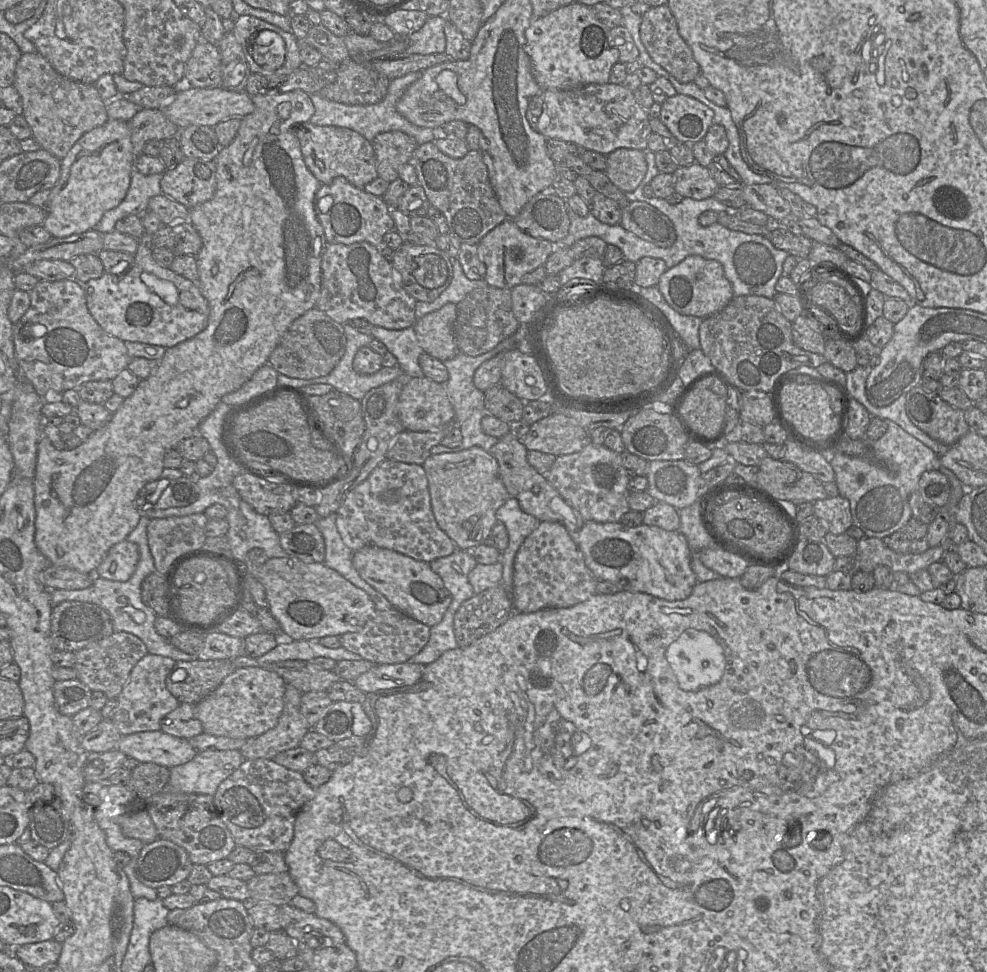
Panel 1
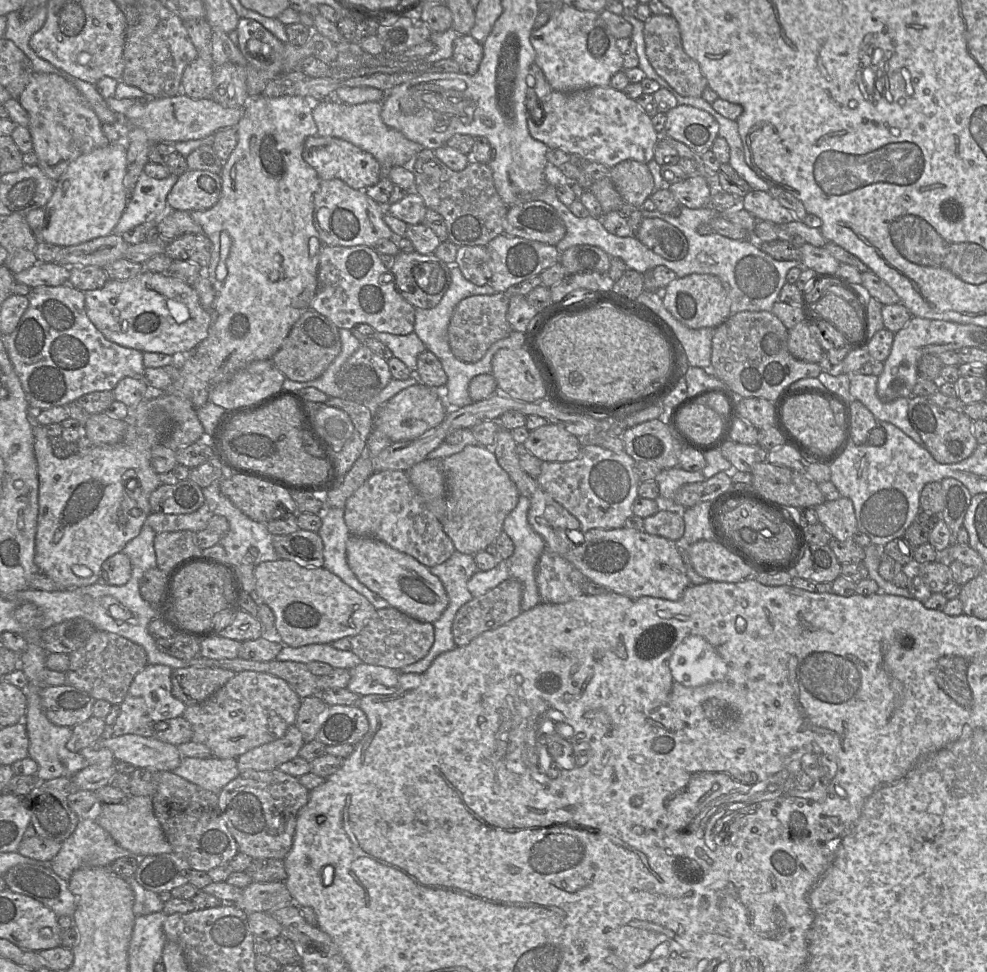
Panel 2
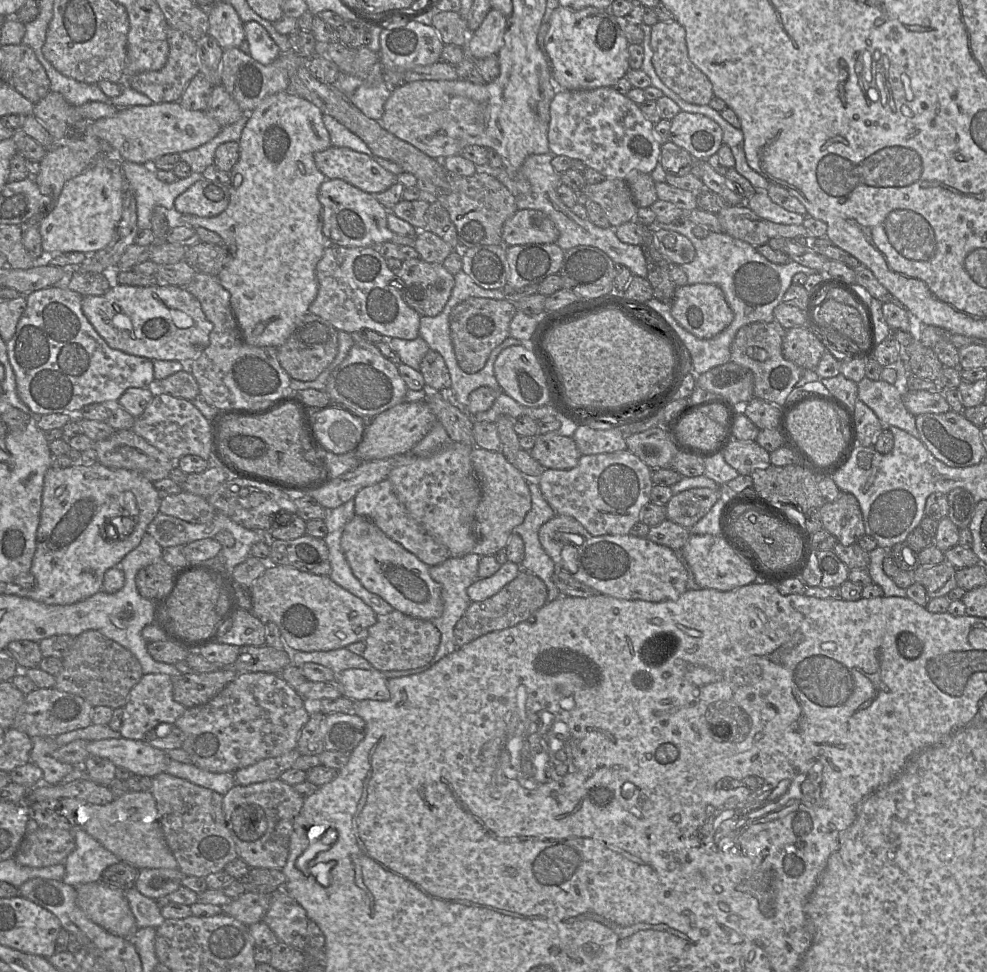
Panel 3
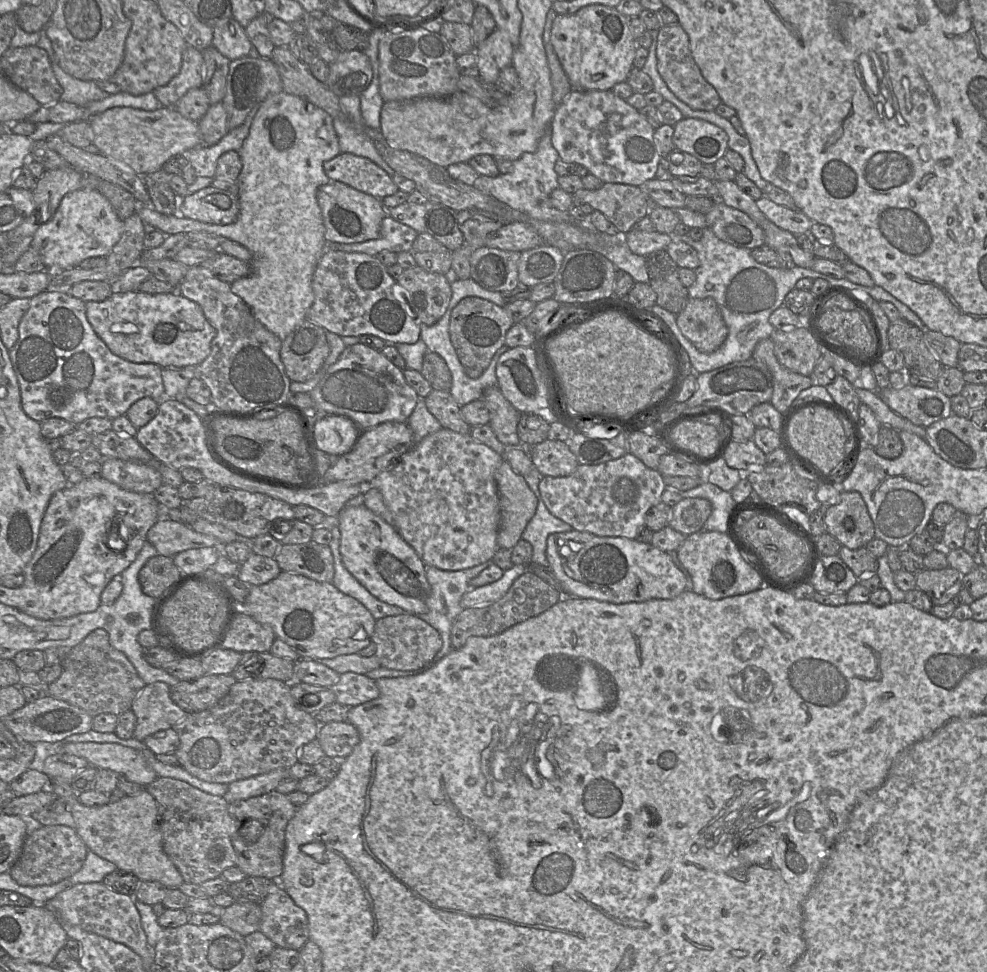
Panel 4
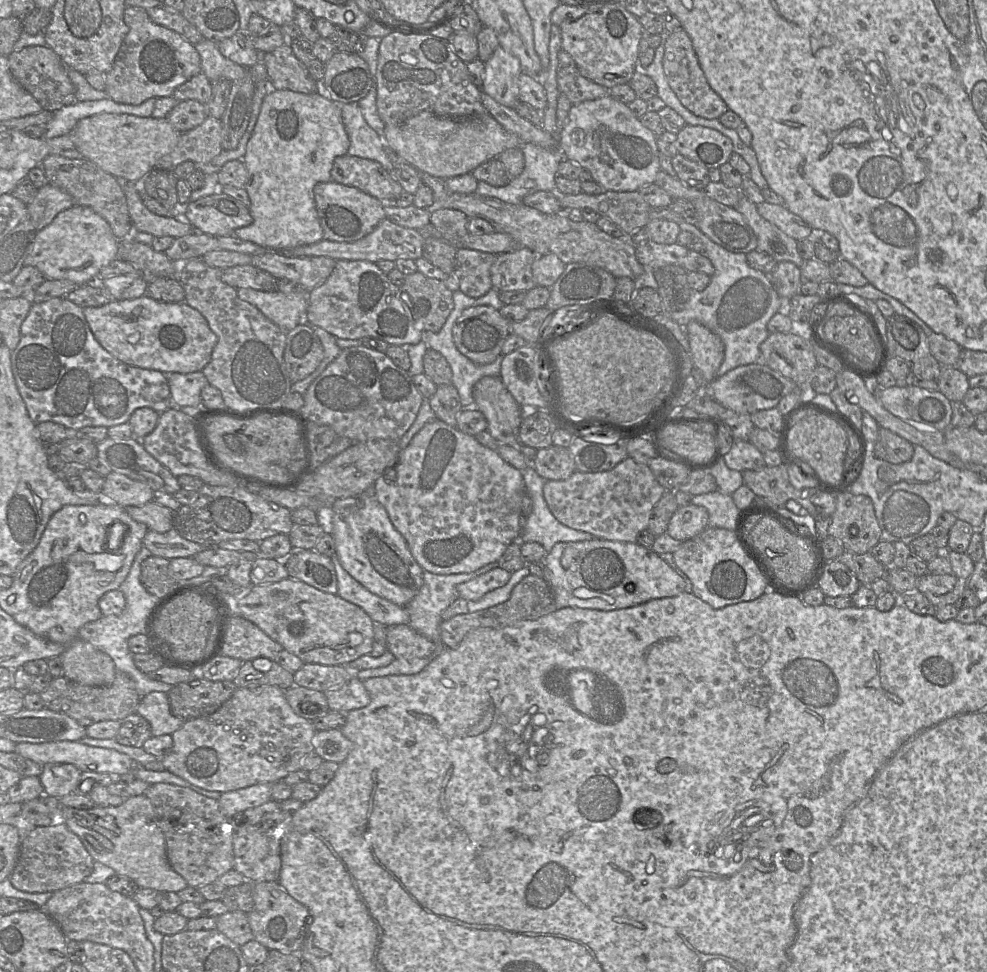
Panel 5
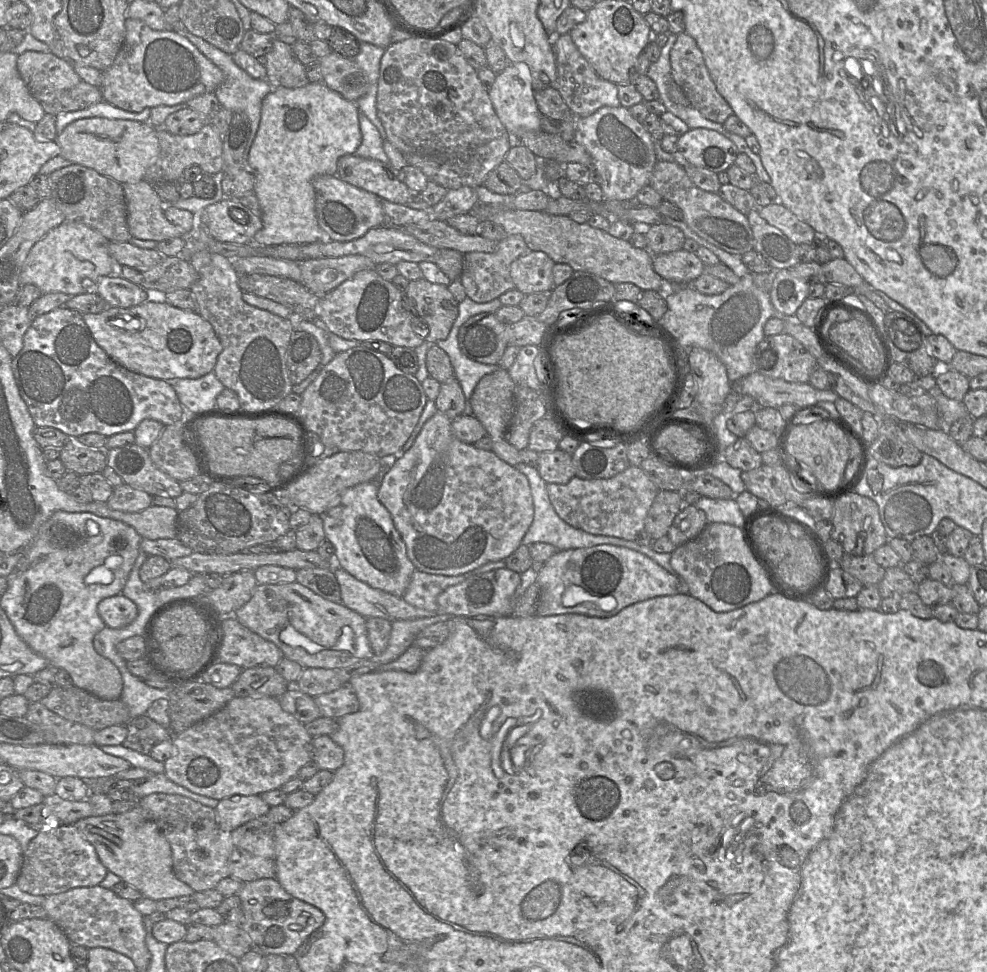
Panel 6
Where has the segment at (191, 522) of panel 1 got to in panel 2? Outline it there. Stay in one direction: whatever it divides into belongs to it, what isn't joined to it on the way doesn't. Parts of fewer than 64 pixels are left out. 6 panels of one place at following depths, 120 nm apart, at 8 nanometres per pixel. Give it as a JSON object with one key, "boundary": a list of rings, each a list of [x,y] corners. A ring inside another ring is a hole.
{"boundary":[[[189,530],[157,533],[154,538],[157,567],[166,572],[196,556],[202,556],[201,549],[195,544],[195,533]]]}

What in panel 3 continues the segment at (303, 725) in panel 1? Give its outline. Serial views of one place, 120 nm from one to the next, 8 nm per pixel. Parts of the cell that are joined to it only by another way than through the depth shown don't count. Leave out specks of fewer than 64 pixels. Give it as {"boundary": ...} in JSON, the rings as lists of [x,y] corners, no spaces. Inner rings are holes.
{"boundary":[[[295,748],[282,755],[265,758],[253,765],[241,768],[234,772],[235,784],[245,786],[279,779],[284,771],[295,768],[294,764],[300,755],[300,752]]]}

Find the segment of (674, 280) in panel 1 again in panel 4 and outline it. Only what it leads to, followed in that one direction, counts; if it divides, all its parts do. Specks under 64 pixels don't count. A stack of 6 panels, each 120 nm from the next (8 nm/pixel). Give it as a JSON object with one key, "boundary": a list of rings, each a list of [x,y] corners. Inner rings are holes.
{"boundary":[[[711,297],[689,298],[676,322],[682,334],[703,353],[716,351],[728,336],[728,327]]]}

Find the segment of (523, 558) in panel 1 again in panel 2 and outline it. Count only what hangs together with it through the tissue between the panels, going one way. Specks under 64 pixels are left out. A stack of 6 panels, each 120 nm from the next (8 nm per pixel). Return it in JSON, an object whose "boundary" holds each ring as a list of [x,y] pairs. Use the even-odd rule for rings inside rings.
{"boundary":[[[545,549],[535,572],[540,603],[566,603],[583,595],[583,583],[588,579],[569,561]]]}

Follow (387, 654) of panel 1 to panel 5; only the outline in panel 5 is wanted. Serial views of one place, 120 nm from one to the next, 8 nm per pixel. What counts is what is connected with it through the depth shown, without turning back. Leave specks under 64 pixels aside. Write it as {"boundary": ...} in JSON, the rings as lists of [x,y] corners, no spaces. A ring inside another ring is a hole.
{"boundary":[[[399,624],[387,627],[386,649],[395,659],[408,660],[430,655],[435,650],[435,645],[409,624]]]}

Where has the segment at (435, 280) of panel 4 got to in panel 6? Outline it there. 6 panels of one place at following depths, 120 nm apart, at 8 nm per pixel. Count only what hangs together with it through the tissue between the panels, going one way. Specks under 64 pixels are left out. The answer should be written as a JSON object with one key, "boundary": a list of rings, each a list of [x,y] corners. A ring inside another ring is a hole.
{"boundary":[[[422,277],[409,282],[405,297],[413,303],[418,317],[428,325],[423,333],[417,331],[417,334],[430,343],[445,340],[457,317],[459,304],[448,287]]]}

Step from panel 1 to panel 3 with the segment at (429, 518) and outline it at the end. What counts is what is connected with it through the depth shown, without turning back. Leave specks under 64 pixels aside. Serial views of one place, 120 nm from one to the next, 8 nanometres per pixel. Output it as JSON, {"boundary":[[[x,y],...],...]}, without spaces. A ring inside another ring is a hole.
{"boundary":[[[388,478],[362,488],[354,497],[355,514],[370,519],[390,539],[402,545],[429,567],[450,557],[448,548],[428,534],[398,499]]]}

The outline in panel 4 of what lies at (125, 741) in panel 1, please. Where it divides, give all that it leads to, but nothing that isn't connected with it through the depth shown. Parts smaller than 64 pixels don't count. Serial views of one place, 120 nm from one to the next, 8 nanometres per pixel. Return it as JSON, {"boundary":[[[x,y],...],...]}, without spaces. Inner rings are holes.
{"boundary":[[[65,743],[59,745],[58,754],[84,758],[89,766],[112,770],[143,787],[158,778],[141,751],[117,743]]]}

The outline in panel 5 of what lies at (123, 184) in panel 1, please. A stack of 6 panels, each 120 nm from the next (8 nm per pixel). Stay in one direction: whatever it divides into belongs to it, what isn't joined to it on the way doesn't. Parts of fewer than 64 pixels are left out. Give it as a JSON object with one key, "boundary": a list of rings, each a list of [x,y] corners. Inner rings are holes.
{"boundary":[[[74,205],[60,212],[53,221],[39,231],[25,265],[34,266],[46,279],[65,279],[85,285],[99,276],[100,270],[116,259],[119,240],[108,222],[92,209]]]}

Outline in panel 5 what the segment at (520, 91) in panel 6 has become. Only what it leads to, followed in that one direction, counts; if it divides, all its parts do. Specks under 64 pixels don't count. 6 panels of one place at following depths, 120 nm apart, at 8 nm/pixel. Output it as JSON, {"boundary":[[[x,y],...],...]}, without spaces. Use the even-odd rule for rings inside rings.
{"boundary":[[[498,46],[484,66],[481,91],[498,103],[515,110],[520,102],[518,79],[522,68],[519,59]]]}

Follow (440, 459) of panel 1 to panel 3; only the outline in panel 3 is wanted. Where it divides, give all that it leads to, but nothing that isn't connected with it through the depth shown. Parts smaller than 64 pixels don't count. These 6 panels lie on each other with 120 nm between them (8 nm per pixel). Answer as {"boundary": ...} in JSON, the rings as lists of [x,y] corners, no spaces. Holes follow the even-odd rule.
{"boundary":[[[474,447],[470,454],[470,460],[481,487],[481,499],[474,515],[476,544],[472,552],[480,556],[494,555],[505,547],[515,527],[523,522],[531,508],[528,482],[501,452]]]}

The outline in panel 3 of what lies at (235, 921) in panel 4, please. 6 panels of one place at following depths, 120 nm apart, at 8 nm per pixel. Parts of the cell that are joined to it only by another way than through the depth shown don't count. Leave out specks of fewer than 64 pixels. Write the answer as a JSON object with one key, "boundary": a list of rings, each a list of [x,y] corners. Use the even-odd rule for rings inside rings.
{"boundary":[[[244,892],[237,899],[222,906],[223,913],[250,926],[262,921],[270,906],[271,894]]]}

